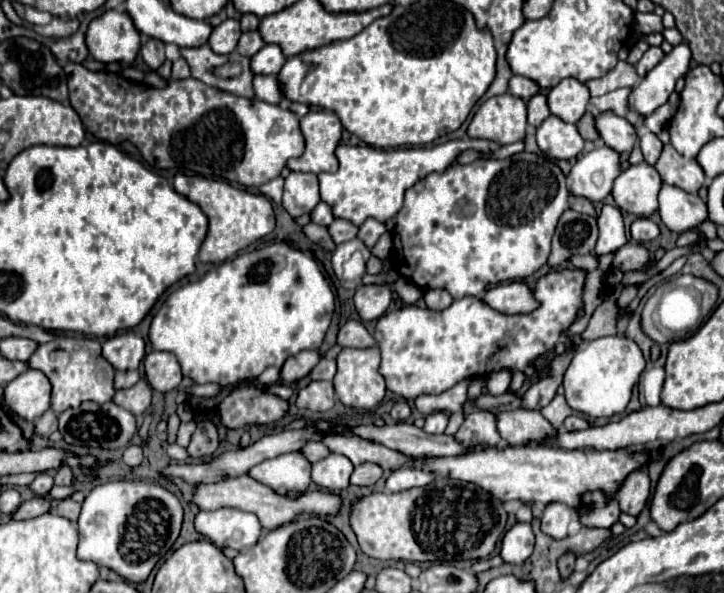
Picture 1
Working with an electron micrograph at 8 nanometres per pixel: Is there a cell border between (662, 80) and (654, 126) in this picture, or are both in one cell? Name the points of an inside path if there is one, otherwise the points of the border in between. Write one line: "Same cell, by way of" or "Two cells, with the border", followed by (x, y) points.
Two cells, with the border (644, 117), (649, 116), (659, 106), (665, 104), (669, 96), (677, 90)

